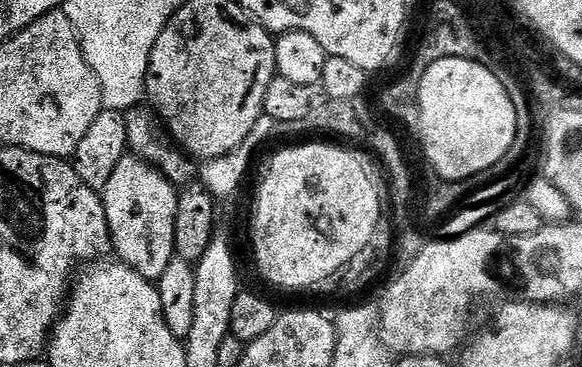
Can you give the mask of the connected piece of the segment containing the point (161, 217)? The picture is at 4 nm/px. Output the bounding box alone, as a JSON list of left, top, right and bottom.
[103,163,179,282]

